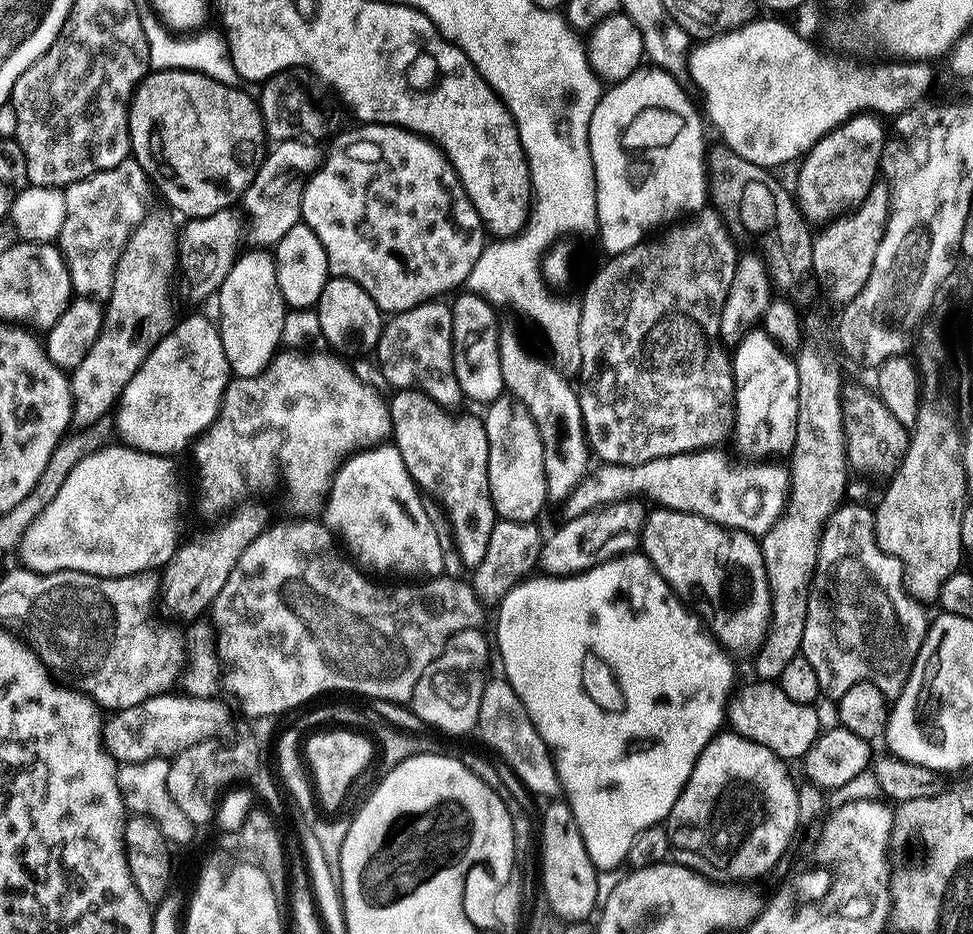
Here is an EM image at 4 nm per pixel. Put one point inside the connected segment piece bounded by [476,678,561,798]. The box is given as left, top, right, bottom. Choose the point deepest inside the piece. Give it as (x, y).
(503, 722)

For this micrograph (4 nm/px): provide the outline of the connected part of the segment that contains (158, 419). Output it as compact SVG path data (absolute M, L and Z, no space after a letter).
M188 316L150 350L115 405L114 428L129 448L171 457L211 428L230 379L221 329L208 316Z

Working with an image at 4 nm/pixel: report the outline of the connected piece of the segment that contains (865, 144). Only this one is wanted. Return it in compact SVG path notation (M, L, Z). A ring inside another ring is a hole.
M871 111L851 116L844 124L823 136L803 157L799 165L800 174L796 178L794 198L800 215L809 225L831 224L841 214L859 204L868 189L877 183L882 172L880 159L886 143L883 123L885 121Z

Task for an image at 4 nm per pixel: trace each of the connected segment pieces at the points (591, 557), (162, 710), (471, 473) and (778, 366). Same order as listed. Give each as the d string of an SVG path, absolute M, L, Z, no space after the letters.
M636 498L622 500L619 504L606 504L603 508L597 508L595 512L565 519L565 524L553 536L549 535L540 548L541 571L563 578L586 572L626 552L637 551L646 515L646 508L639 503L641 501Z
M161 694L138 706L122 708L103 721L104 748L121 765L137 764L155 756L171 758L203 740L213 739L228 724L228 708L220 698Z
M401 388L391 394L393 396L390 396L388 405L392 419L391 439L402 454L406 470L421 489L429 488L440 499L440 504L444 507L443 515L452 528L453 542L464 564L480 564L482 558L486 558L486 546L490 546L490 530L494 530L498 519L488 481L488 435L483 419L479 415L452 416L456 414L442 407L437 400L431 400L419 388Z
M763 330L745 331L735 348L731 358L736 383L734 441L737 450L745 452L748 458L780 458L783 452L784 455L791 453L796 445L798 422L798 370L795 359Z

